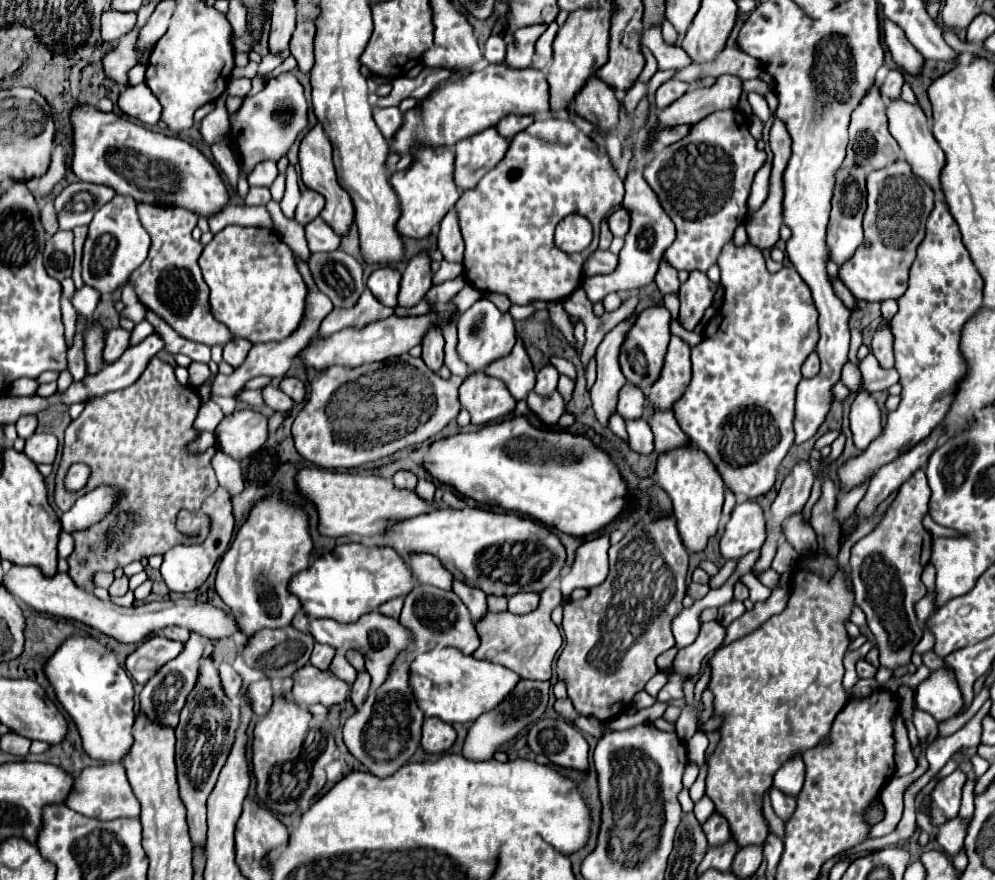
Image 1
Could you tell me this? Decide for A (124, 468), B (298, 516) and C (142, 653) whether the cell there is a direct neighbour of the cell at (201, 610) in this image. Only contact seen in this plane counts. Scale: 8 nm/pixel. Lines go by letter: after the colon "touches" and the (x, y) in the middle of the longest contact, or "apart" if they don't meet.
A: touches (77, 583)
B: touches (236, 619)
C: touches (148, 637)

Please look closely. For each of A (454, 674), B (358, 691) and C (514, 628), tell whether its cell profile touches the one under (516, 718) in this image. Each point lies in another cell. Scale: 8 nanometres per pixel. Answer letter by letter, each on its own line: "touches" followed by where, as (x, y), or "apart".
A: touches (499, 705)
B: apart
C: touches (536, 679)

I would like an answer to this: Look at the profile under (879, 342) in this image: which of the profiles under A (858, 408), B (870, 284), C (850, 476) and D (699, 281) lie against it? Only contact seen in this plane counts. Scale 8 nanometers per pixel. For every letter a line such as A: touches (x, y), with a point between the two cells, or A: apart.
A: apart
B: apart
C: touches (892, 345)
D: apart

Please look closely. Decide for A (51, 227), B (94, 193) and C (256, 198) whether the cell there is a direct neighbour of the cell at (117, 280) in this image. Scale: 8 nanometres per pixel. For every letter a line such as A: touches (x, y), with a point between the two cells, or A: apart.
A: apart
B: touches (99, 209)
C: apart

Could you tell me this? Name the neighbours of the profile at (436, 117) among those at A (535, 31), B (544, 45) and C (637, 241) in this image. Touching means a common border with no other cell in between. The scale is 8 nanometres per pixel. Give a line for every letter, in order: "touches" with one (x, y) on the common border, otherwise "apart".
A: touches (516, 67)
B: touches (538, 68)
C: apart

